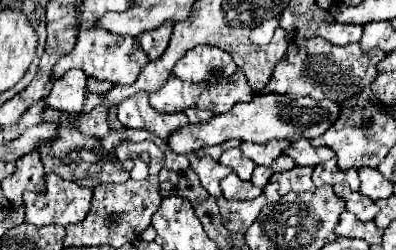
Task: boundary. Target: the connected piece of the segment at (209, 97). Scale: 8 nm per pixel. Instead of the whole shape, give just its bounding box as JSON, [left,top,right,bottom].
[149,70,253,114]

